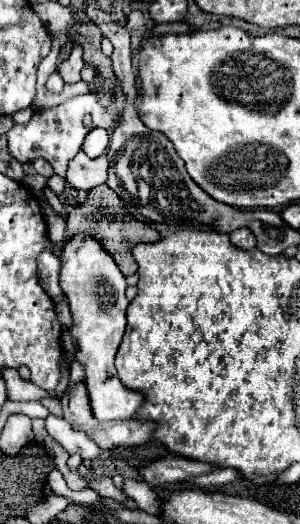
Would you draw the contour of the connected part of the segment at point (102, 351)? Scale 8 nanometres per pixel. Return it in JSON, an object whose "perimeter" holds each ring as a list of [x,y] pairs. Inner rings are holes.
{"perimeter":[[[88,234],[72,236],[68,240],[68,244],[62,248],[60,262],[62,262],[60,286],[66,294],[66,300],[70,304],[70,312],[72,312],[72,318],[74,318],[74,326],[70,328],[70,332],[72,332],[72,338],[76,342],[76,348],[78,348],[76,358],[86,366],[86,380],[84,382],[86,382],[86,388],[88,388],[88,394],[90,394],[92,412],[102,422],[106,422],[106,420],[130,420],[130,418],[134,418],[134,414],[144,404],[144,394],[124,388],[124,384],[120,384],[116,368],[114,368],[114,354],[118,352],[118,346],[120,346],[124,330],[126,330],[128,300],[124,296],[124,290],[126,290],[124,276],[118,270],[118,266],[114,264],[114,260],[110,258],[110,254]]]}

